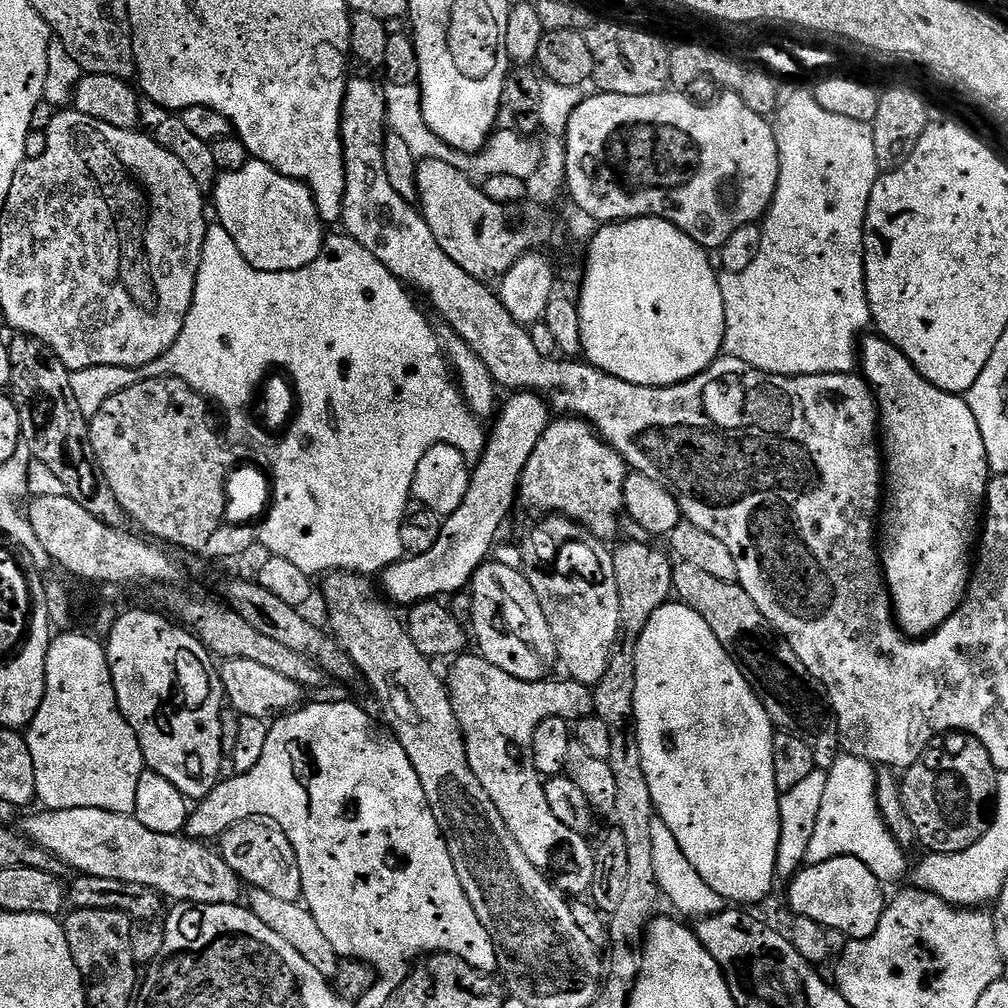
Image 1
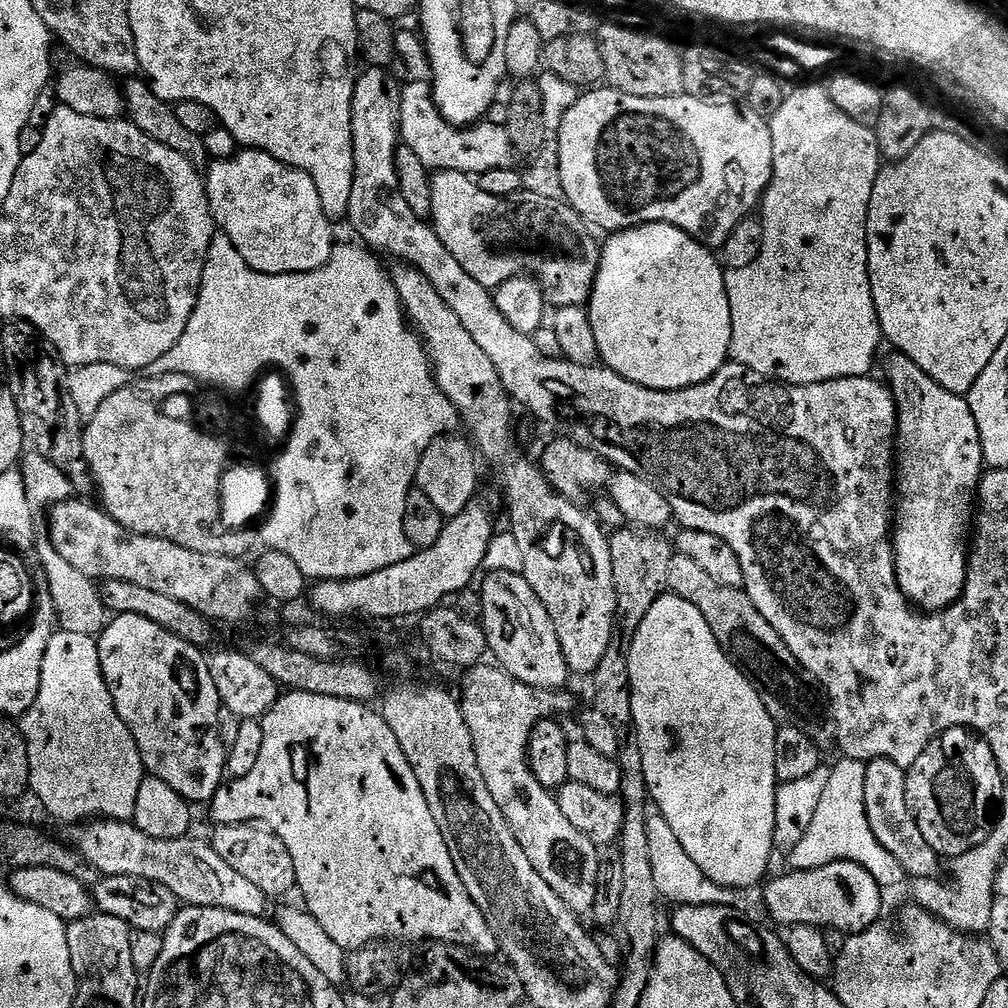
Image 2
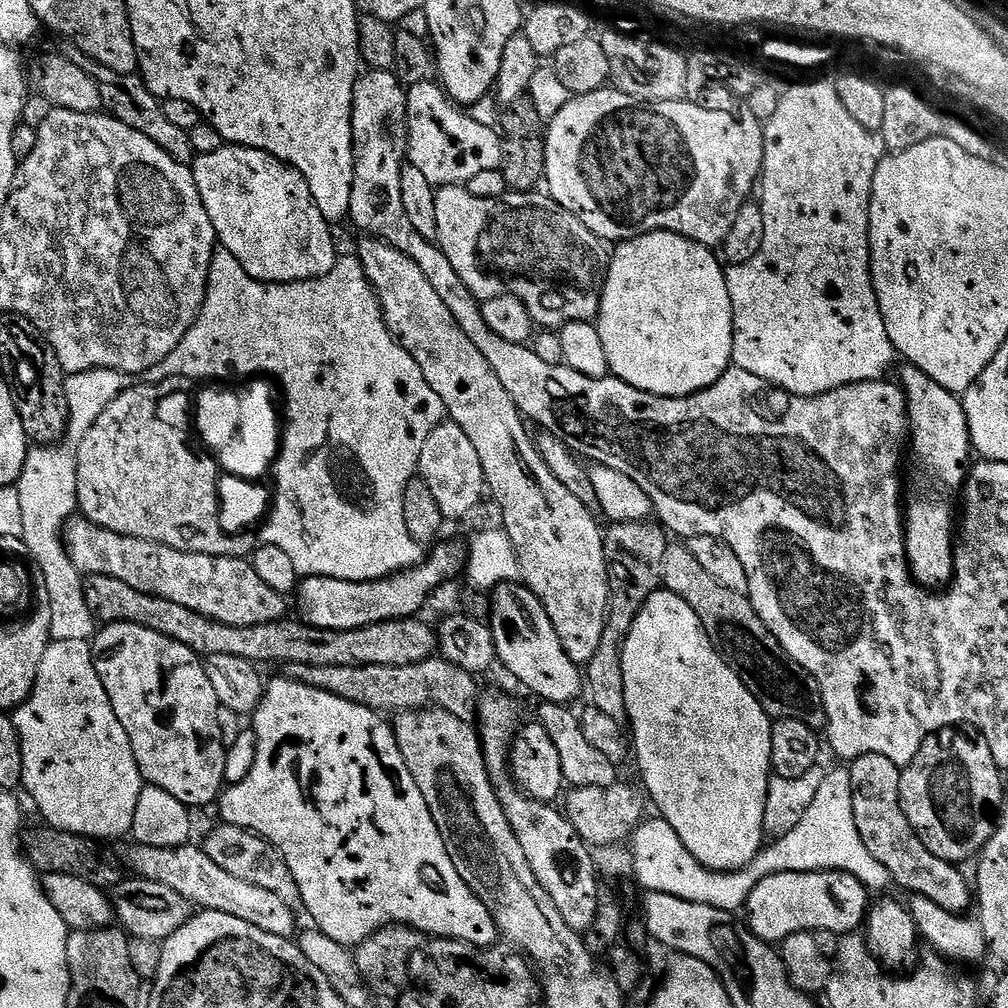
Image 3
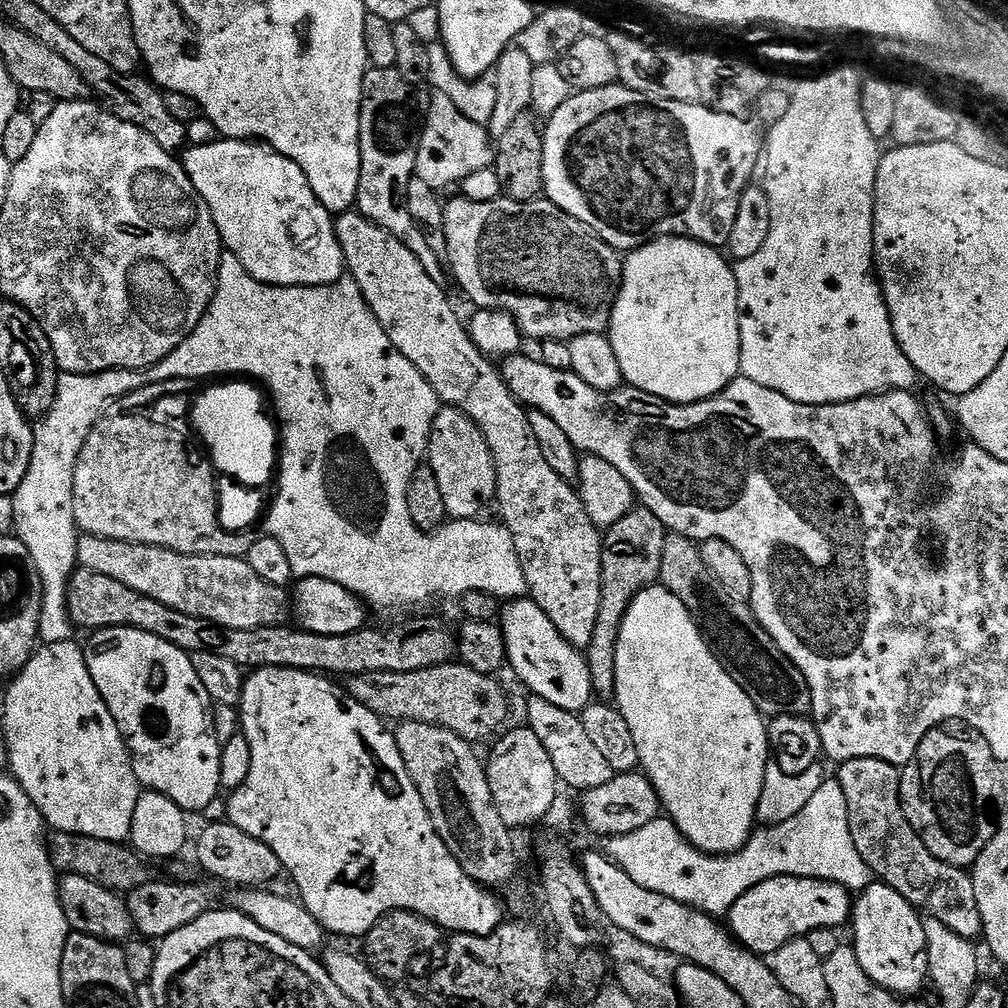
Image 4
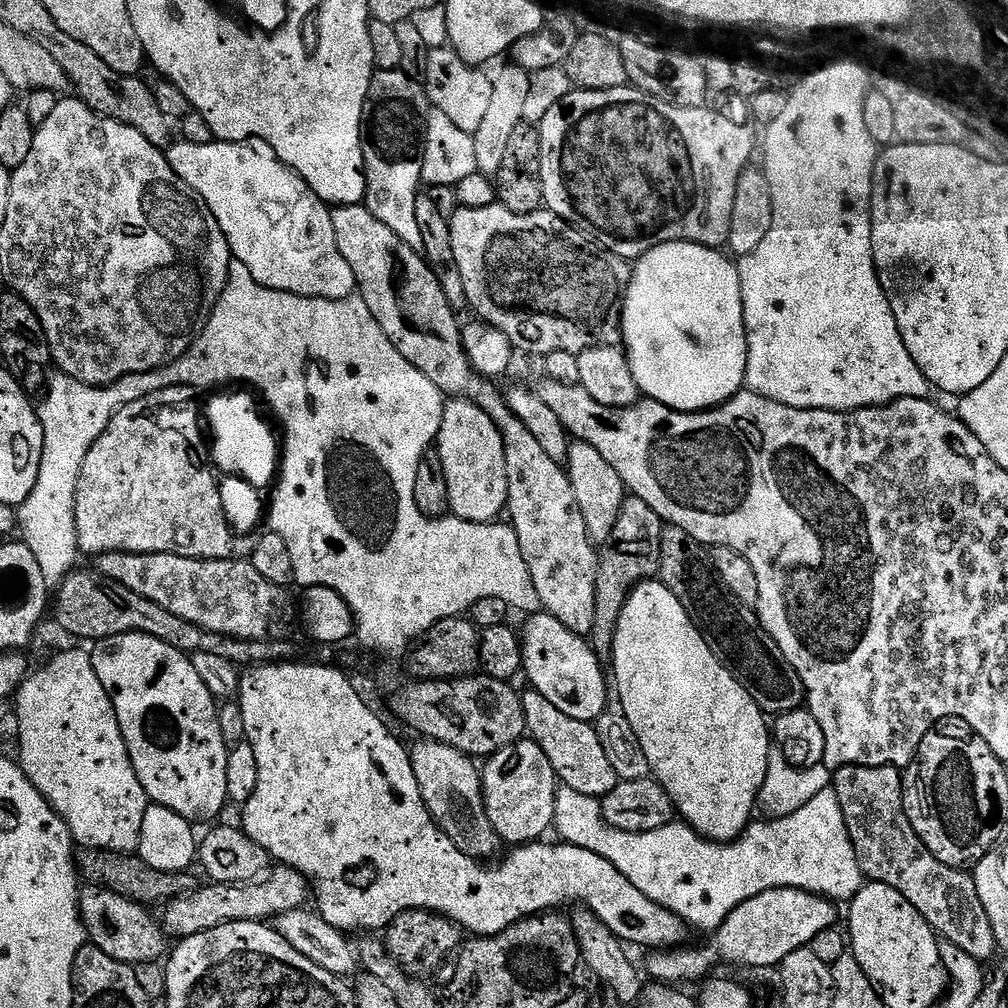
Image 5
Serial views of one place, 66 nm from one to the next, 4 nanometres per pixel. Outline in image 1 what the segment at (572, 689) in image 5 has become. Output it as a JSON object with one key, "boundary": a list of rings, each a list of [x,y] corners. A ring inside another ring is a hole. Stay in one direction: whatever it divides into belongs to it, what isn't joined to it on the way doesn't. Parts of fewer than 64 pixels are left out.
{"boundary":[[[485,562],[472,576],[470,585],[472,593],[472,619],[470,621],[474,640],[480,643],[479,655],[483,656],[498,670],[506,670],[506,674],[514,674],[514,678],[523,680],[543,680],[549,675],[553,667],[557,667],[556,643],[550,634],[550,626],[546,622],[546,614],[542,614],[542,606],[519,568],[502,566],[495,562]]]}

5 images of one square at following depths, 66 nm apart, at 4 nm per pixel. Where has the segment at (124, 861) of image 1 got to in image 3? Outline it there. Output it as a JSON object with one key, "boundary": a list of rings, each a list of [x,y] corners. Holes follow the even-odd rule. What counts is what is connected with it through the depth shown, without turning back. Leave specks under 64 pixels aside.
{"boundary":[[[189,842],[177,848],[159,848],[133,843],[128,852],[128,864],[135,875],[142,880],[162,882],[162,886],[170,886],[177,894],[193,906],[209,912],[234,914],[234,918],[242,918],[242,922],[250,922],[250,926],[258,926],[258,930],[266,930],[266,934],[278,934],[289,938],[295,937],[296,916],[292,908],[283,900],[280,892],[271,892],[262,886],[254,886],[254,882],[242,882],[242,878],[234,878],[234,874],[226,874],[222,866],[217,866],[204,853],[203,847]]]}

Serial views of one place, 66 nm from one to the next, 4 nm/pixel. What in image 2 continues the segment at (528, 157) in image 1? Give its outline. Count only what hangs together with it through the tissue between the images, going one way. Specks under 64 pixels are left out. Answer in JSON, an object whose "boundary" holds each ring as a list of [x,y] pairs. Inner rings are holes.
{"boundary":[[[410,82],[400,94],[400,138],[403,147],[414,150],[429,170],[452,170],[479,176],[489,170],[511,168],[516,153],[505,126],[487,120],[468,127],[448,123],[436,105],[434,89],[429,82]]]}

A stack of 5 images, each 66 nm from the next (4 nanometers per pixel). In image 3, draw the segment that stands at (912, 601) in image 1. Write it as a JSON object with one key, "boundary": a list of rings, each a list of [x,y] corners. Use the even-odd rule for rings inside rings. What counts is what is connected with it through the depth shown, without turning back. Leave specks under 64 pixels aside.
{"boundary":[[[905,363],[898,383],[904,389],[908,403],[908,431],[910,433],[910,460],[912,456],[912,489],[906,492],[904,516],[904,549],[908,555],[908,569],[921,588],[940,590],[952,579],[952,554],[954,551],[954,524],[952,528],[952,499],[957,499],[968,479],[970,461],[974,456],[970,426],[966,418],[963,399],[957,393],[946,390],[914,365]]]}

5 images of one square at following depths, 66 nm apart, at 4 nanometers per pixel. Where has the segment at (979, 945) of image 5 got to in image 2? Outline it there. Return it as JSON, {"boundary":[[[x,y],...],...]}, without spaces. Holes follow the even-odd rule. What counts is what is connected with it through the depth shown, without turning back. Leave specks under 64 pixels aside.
{"boundary":[[[869,760],[866,764],[866,818],[870,822],[870,830],[874,838],[902,866],[909,877],[930,879],[937,875],[941,857],[937,856],[930,842],[922,838],[922,830],[918,830],[918,822],[914,822],[914,814],[906,798],[906,772],[889,760]]]}

